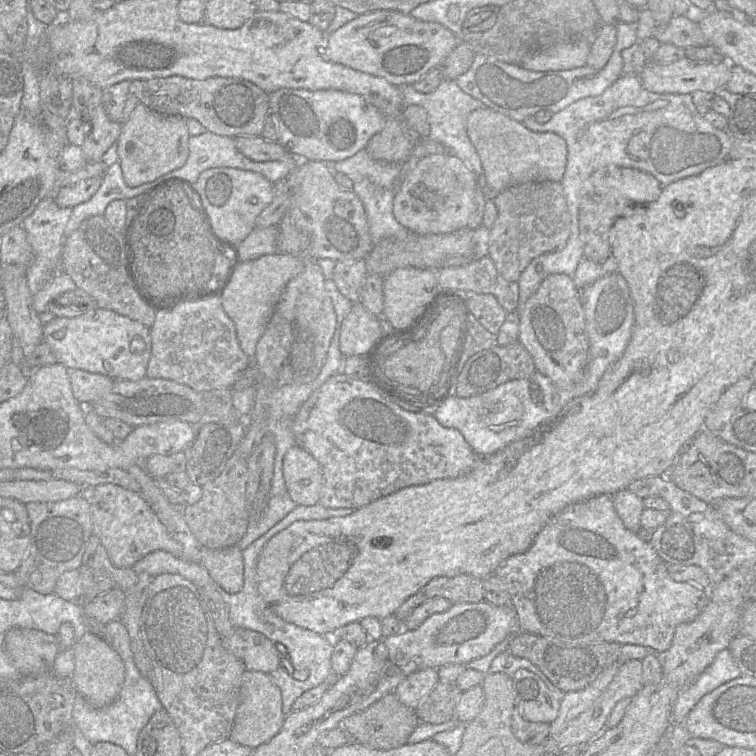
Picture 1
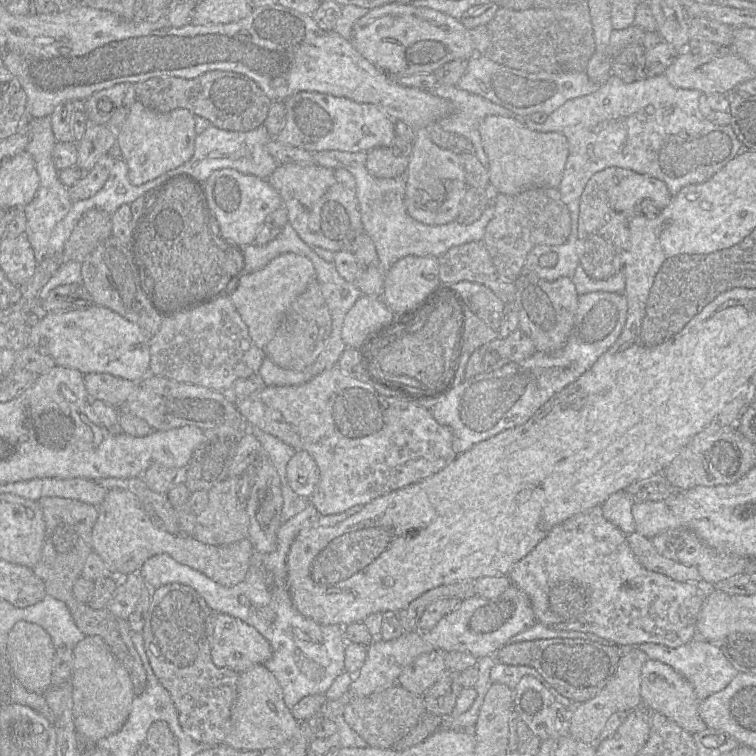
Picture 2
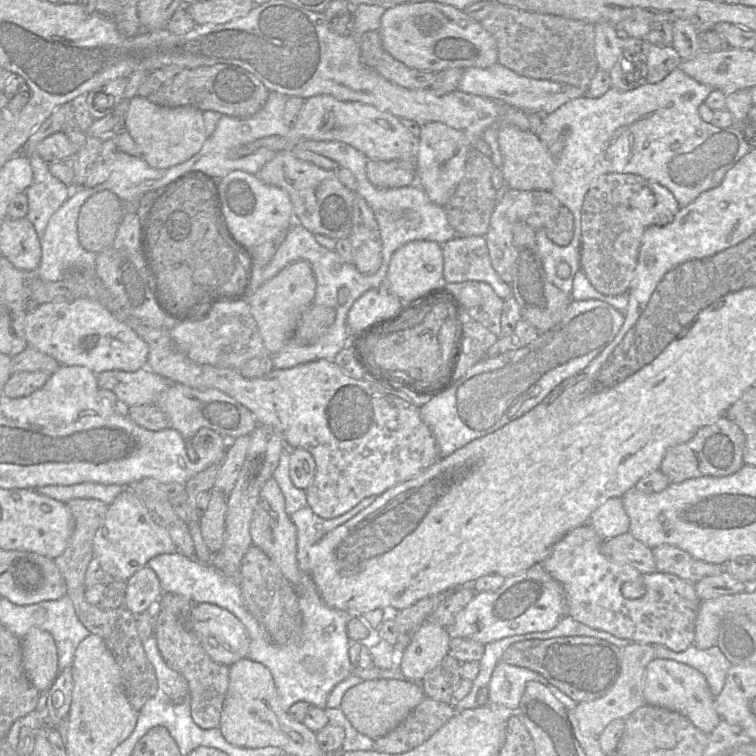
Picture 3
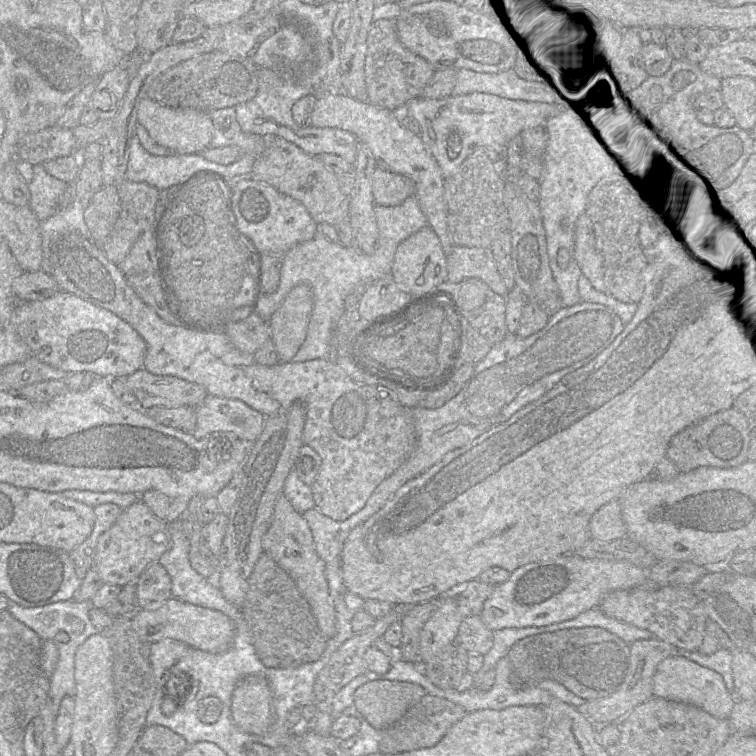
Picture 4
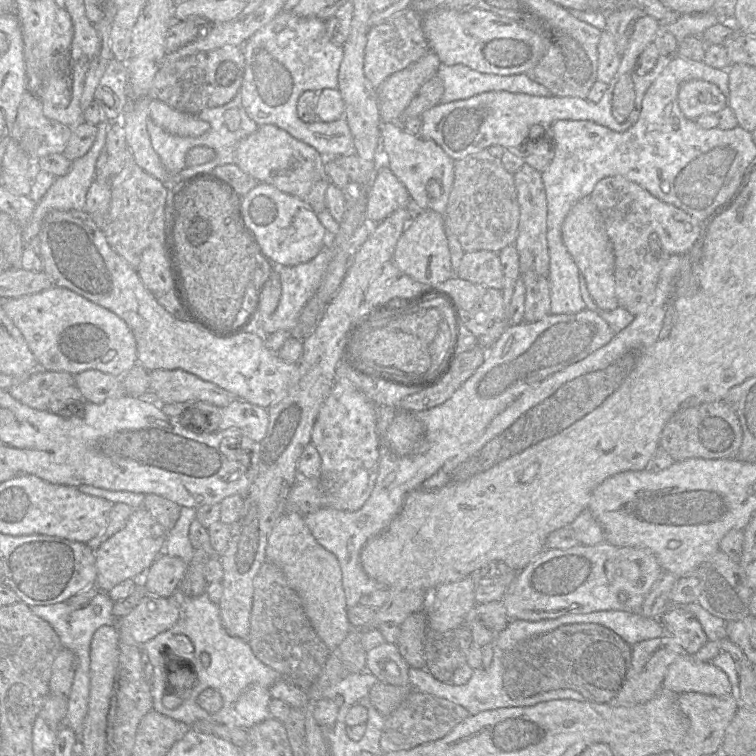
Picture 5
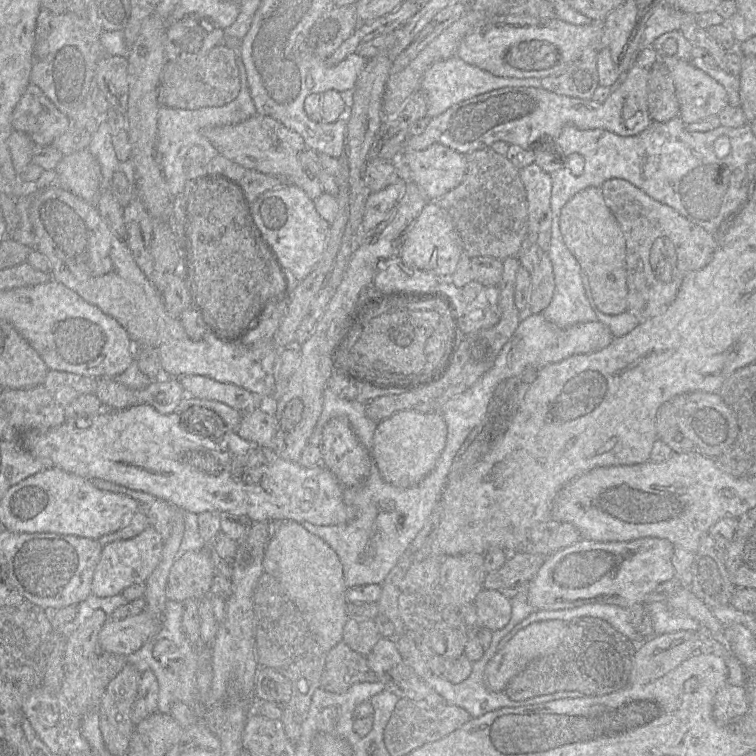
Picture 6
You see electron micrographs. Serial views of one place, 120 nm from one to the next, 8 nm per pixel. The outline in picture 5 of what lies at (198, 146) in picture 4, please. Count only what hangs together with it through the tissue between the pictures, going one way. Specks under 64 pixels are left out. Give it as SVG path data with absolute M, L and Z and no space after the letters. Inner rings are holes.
M156 99L149 101L149 116L164 130L179 136L201 136L210 128L210 124L197 115L178 111Z

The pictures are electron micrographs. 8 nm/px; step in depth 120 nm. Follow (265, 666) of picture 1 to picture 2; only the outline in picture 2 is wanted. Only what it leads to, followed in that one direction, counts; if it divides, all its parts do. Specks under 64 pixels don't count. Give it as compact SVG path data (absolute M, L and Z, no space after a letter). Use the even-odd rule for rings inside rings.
M213 612L211 618L211 657L218 667L242 673L251 667L264 664L272 656L269 642L251 625L228 614Z

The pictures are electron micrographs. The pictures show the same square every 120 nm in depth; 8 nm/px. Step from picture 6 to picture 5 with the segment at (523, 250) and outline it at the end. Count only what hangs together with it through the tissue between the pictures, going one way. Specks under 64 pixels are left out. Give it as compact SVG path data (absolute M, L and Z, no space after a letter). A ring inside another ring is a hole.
M534 271L521 275L526 288L524 321L533 323L550 314L549 277L543 277Z

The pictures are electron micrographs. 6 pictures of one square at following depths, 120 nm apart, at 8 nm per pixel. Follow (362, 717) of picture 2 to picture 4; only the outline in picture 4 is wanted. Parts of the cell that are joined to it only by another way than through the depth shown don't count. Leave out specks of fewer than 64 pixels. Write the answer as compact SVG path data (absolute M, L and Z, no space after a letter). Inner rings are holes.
M374 679L357 688L353 706L374 729L383 732L425 694L415 683Z

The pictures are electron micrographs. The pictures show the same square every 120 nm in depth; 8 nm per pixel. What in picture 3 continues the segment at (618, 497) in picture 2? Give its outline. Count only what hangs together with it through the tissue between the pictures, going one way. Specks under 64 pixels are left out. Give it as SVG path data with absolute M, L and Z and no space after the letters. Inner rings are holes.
M614 497L608 499L591 514L588 524L604 541L629 532L630 519L622 499Z

